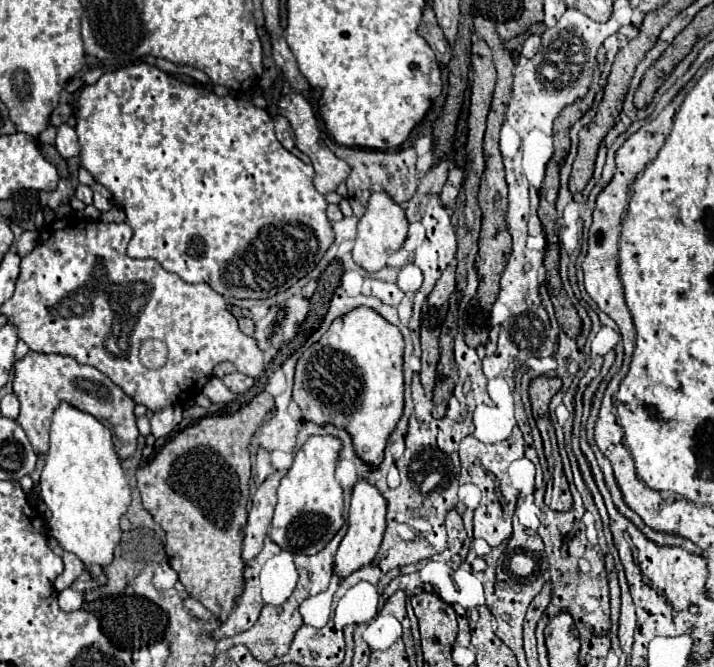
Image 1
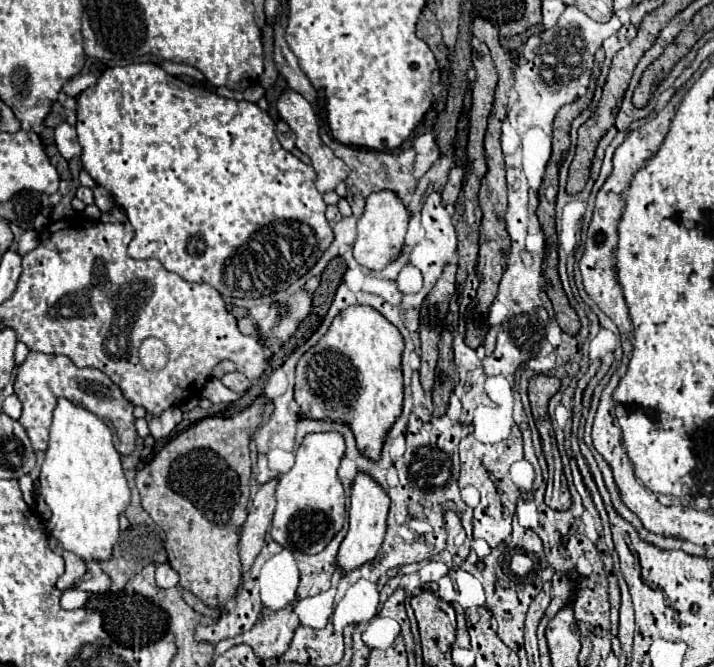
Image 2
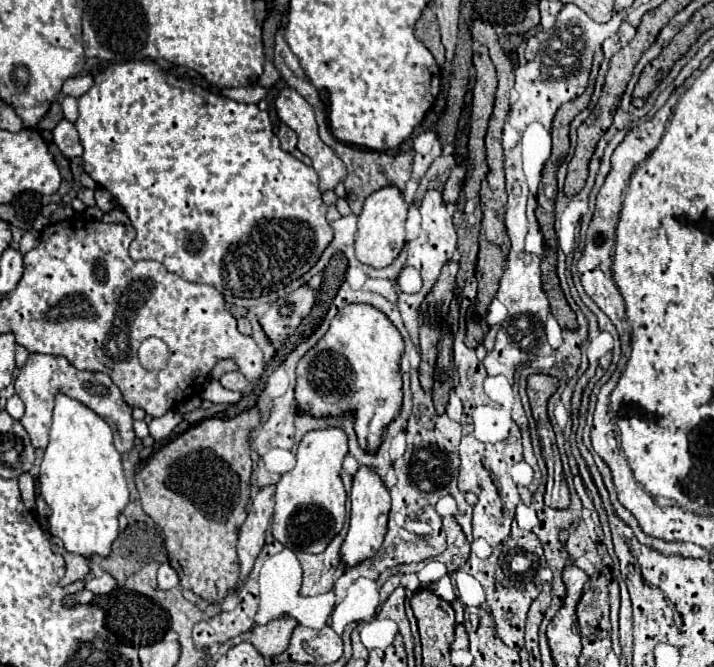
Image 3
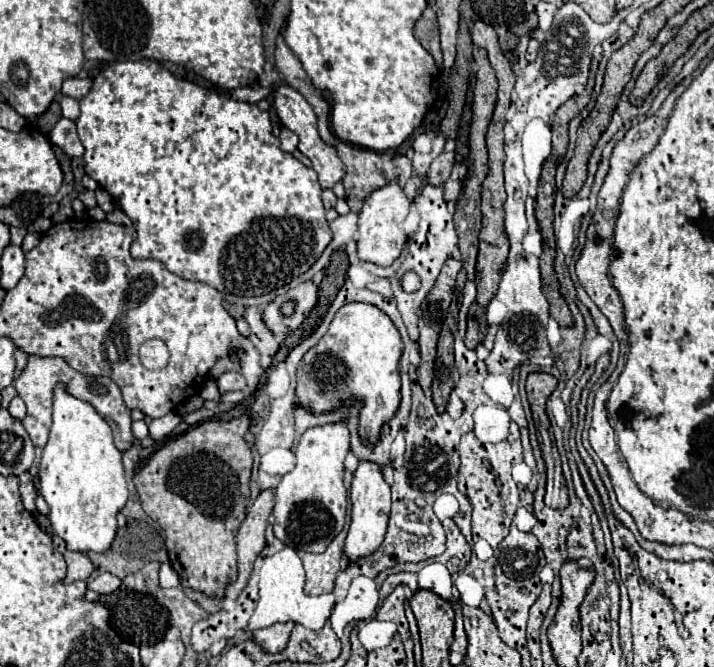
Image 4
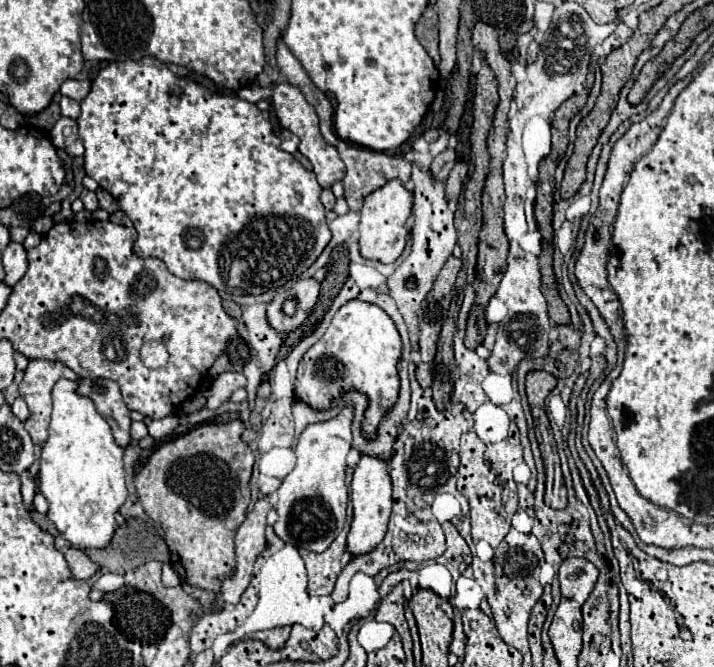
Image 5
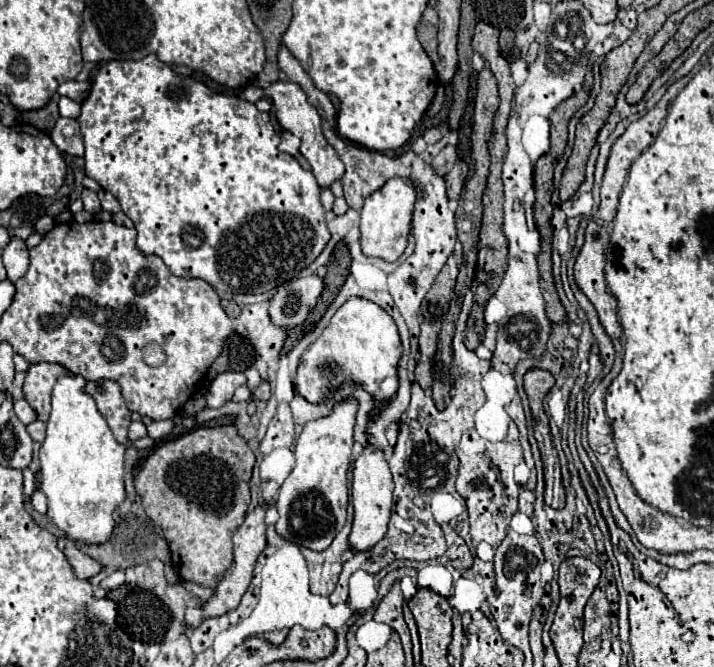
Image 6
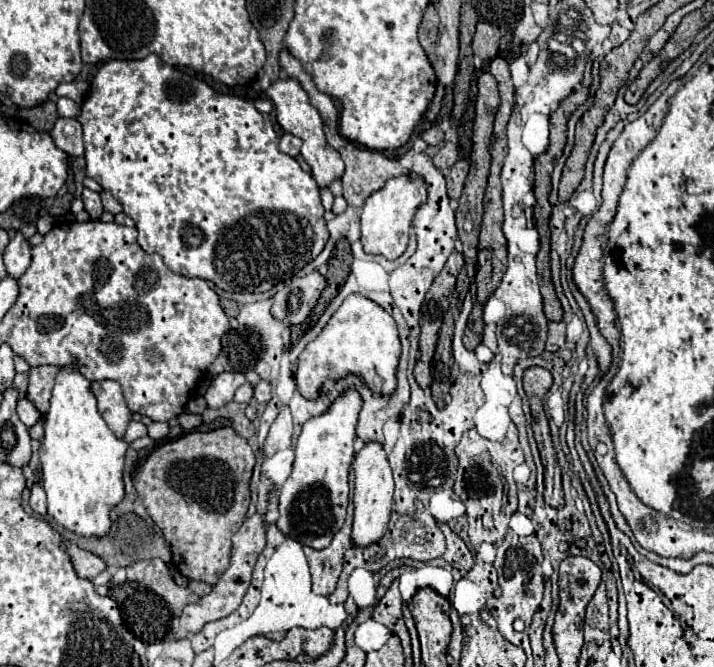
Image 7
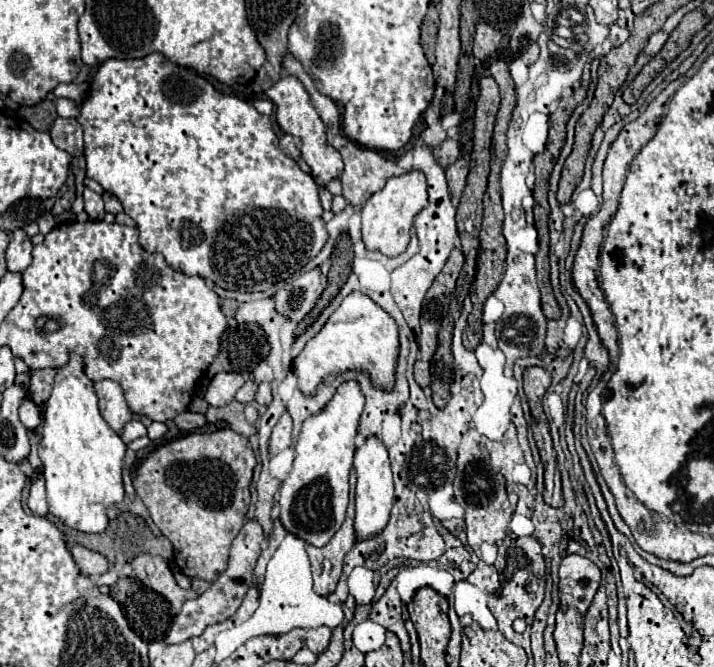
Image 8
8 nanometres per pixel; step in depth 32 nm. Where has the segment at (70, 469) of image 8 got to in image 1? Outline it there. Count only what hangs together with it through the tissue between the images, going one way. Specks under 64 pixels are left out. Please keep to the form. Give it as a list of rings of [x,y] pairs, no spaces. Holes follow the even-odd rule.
[[[60,402],[60,406],[54,410],[54,420],[50,426],[50,450],[46,452],[44,468],[40,474],[40,496],[52,512],[48,530],[66,552],[74,552],[86,566],[104,566],[112,562],[112,550],[122,534],[120,518],[130,506],[130,486],[114,450],[112,432],[98,418],[74,408],[68,402]]]

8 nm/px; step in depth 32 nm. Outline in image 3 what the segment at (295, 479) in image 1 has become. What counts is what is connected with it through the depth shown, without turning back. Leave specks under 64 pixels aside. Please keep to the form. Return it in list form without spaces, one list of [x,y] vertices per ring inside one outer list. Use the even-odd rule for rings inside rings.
[[[328,426],[322,430],[310,430],[302,436],[296,450],[294,470],[284,474],[282,480],[276,484],[276,508],[274,508],[272,534],[286,548],[292,548],[294,552],[304,550],[310,554],[320,554],[326,550],[326,546],[336,536],[336,532],[342,530],[344,516],[346,516],[346,490],[340,474],[342,474],[342,460],[346,454],[348,454],[348,436],[342,428]]]

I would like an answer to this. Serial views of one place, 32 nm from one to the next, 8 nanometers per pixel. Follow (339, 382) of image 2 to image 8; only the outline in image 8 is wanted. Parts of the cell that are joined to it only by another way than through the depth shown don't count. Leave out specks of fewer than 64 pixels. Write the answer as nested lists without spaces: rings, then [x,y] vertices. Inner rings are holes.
[[[350,292],[342,304],[332,312],[322,330],[308,340],[296,358],[296,376],[300,390],[310,396],[324,376],[336,376],[348,370],[364,370],[378,388],[392,388],[398,356],[398,328],[396,322],[366,294]]]

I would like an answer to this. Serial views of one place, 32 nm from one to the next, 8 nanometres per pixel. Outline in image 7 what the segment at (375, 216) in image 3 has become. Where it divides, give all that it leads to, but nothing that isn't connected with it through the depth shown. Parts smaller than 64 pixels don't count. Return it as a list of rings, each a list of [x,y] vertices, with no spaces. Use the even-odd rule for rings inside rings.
[[[418,174],[390,178],[382,190],[374,192],[366,200],[362,208],[362,238],[360,240],[364,244],[364,250],[368,254],[382,254],[388,260],[394,260],[400,254],[404,254],[408,246],[412,218],[424,202],[426,202],[426,184]]]

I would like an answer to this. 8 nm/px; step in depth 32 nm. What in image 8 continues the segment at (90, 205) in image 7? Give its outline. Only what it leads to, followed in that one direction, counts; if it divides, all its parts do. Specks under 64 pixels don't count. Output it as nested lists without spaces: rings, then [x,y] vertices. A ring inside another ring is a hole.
[[[84,190],[84,202],[86,202],[86,212],[88,212],[88,216],[92,218],[92,220],[102,220],[104,218],[104,202],[102,202],[102,196],[98,196],[96,192],[92,192],[92,190]]]

